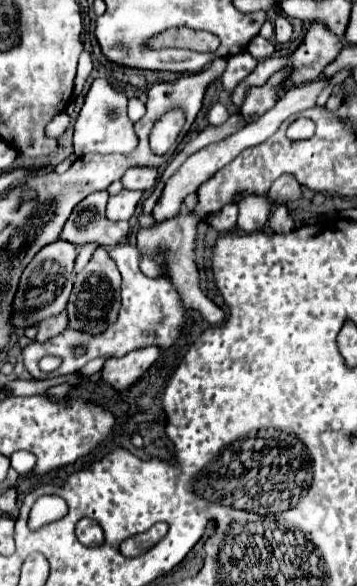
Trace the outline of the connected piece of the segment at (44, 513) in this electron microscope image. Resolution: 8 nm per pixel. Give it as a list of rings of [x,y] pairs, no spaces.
[[[45,495],[32,506],[28,526],[31,530],[38,530],[46,524],[63,519],[65,515],[67,515],[67,503],[61,497]]]

